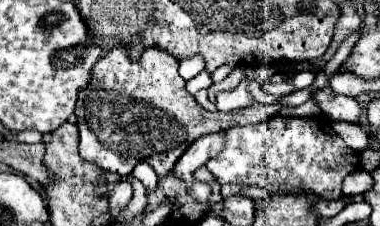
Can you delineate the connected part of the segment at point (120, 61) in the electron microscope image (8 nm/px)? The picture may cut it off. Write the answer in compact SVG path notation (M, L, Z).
M115 45L105 53L99 65L95 65L91 85L81 93L75 107L75 115L79 117L81 157L117 175L129 175L137 163L147 161L155 167L157 177L163 179L195 139L235 125L265 121L269 115L283 109L283 105L277 103L257 103L243 111L211 113L199 107L195 97L185 89L185 79L179 75L177 67L179 59L157 47L145 49L137 61L129 57L125 45Z

